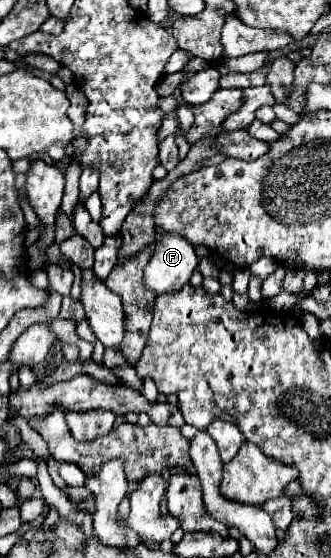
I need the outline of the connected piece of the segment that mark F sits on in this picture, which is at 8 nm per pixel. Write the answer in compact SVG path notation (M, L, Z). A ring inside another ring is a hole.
M178 233L156 235L142 283L154 295L180 291L190 281L198 259L194 247Z

